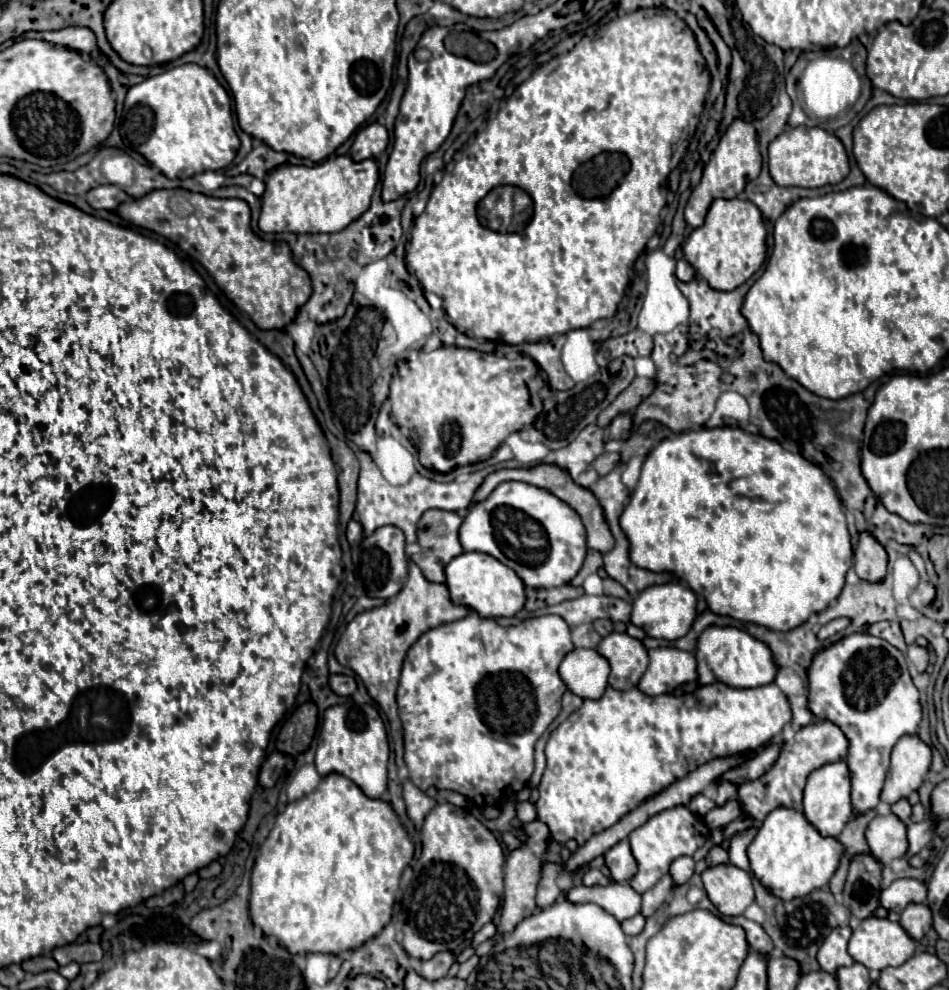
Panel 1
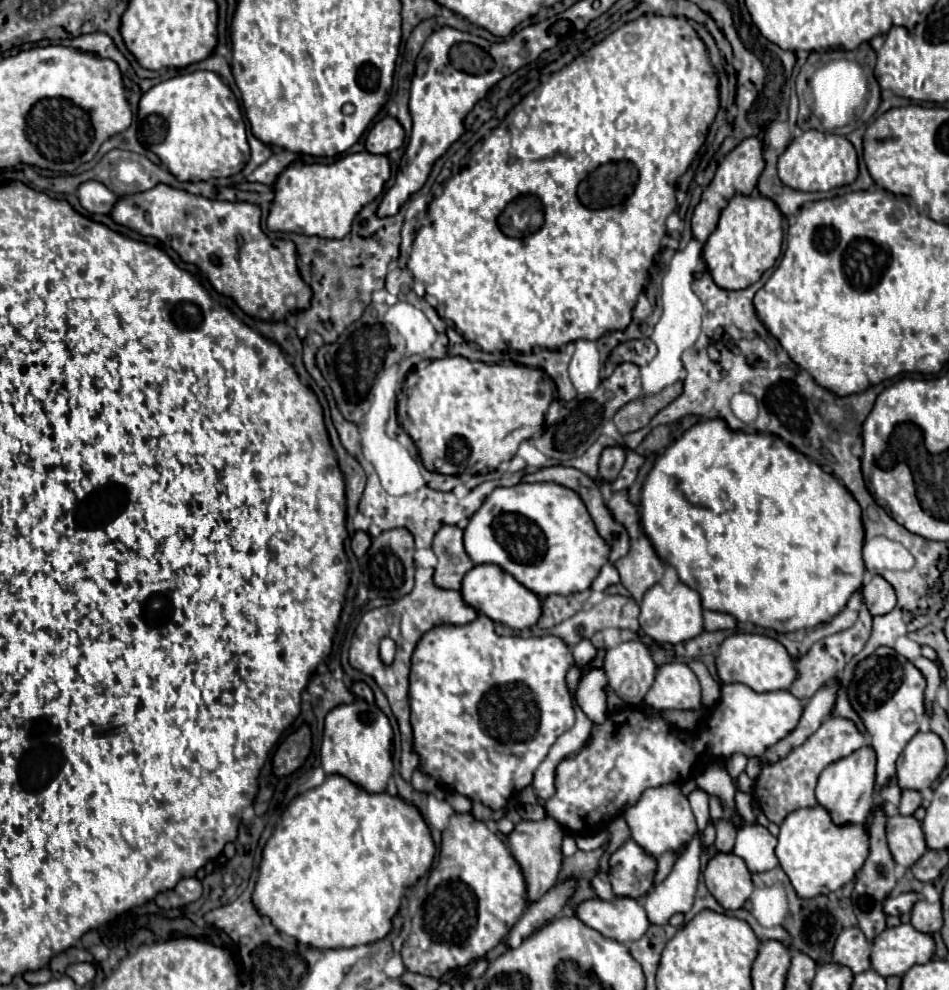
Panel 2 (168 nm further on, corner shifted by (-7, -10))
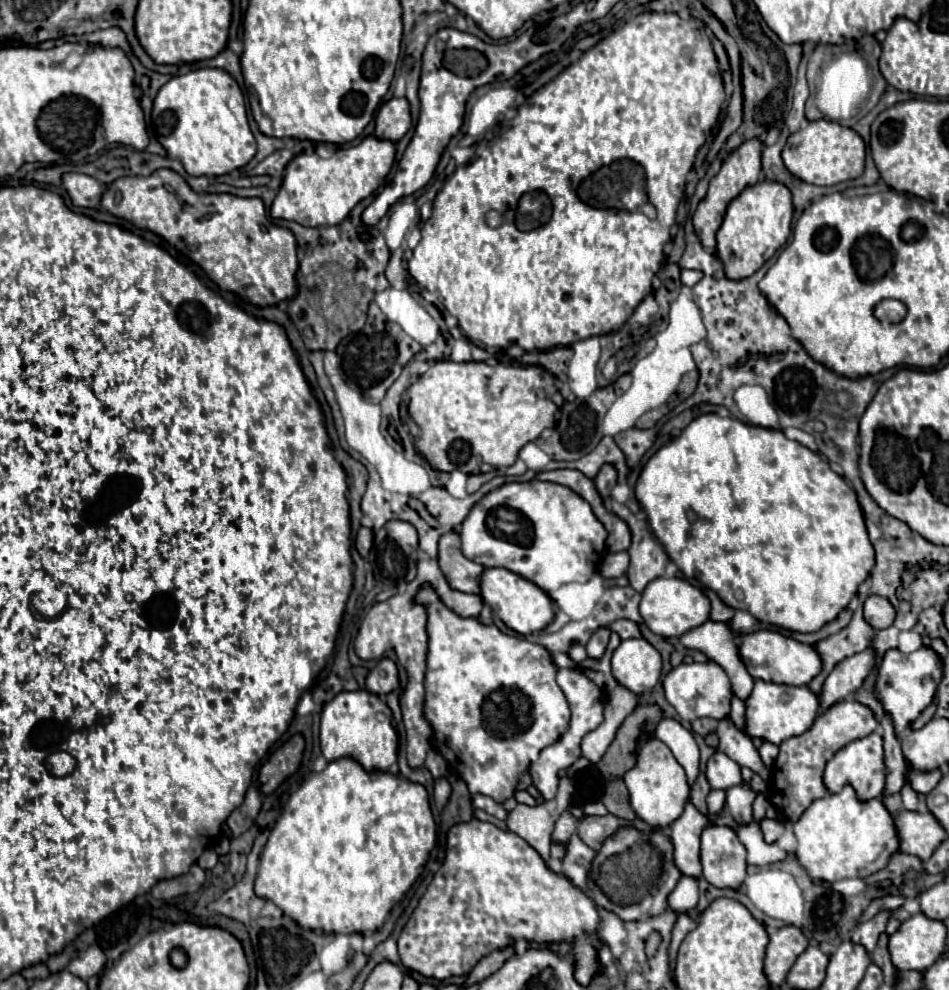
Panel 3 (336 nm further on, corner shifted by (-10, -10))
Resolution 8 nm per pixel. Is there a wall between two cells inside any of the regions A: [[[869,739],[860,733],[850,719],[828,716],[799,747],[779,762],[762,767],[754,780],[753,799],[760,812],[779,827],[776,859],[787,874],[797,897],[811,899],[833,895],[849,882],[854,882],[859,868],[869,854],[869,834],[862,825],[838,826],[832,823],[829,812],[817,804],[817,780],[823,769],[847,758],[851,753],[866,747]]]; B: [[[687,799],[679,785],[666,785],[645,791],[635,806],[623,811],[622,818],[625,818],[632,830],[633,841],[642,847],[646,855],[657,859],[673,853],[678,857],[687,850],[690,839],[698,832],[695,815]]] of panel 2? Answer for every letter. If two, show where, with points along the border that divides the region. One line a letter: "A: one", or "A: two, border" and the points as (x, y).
A: two, border (817, 804), (793, 810), (778, 826)
B: one

